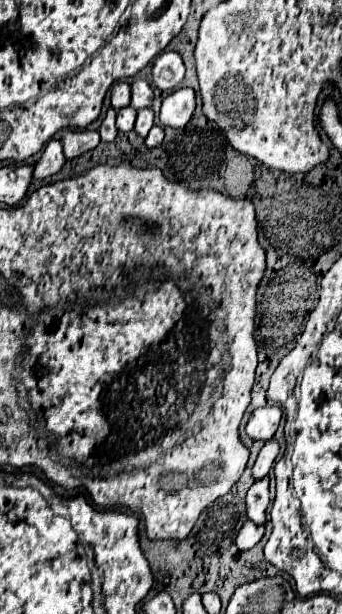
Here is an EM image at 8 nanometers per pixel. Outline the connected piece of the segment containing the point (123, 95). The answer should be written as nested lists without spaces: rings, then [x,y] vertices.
[[[127,81],[117,83],[111,89],[111,107],[113,109],[123,109],[129,105],[129,97],[131,97],[131,85]]]

